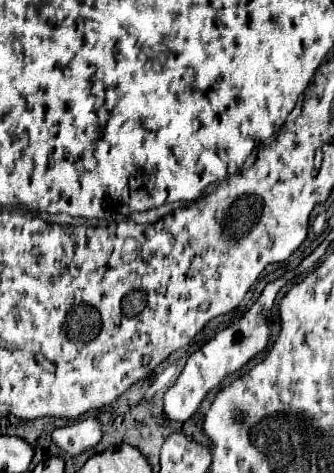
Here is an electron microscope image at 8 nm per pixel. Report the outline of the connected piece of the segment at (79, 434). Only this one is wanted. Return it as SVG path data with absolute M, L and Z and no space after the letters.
M87 417L73 425L55 429L51 441L67 455L79 455L85 449L91 449L101 439L101 423L95 417Z

